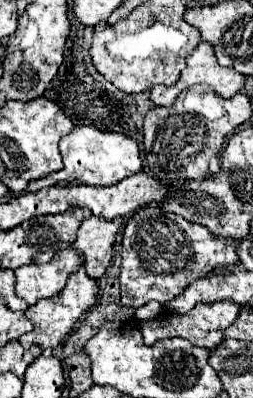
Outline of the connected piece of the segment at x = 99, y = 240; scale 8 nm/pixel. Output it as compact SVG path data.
M88 217L78 229L78 239L72 245L86 257L86 275L90 279L100 279L112 259L112 243L122 221L106 221L102 217Z

